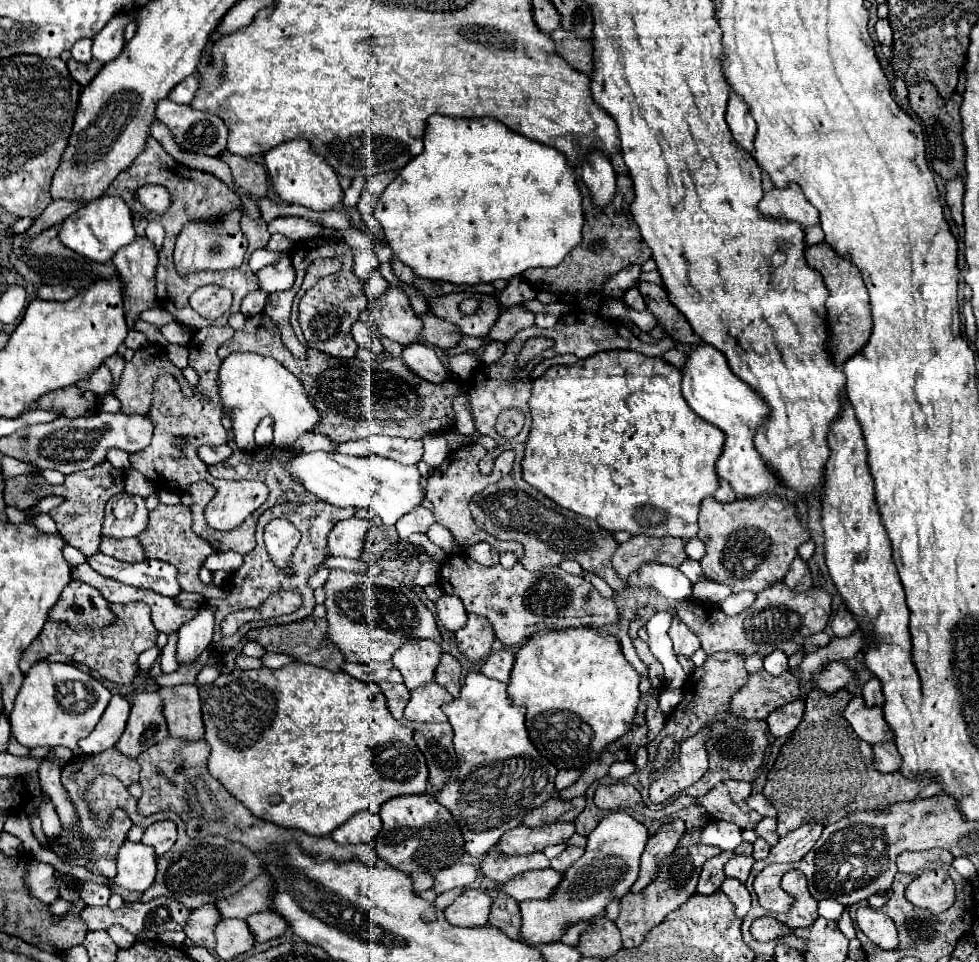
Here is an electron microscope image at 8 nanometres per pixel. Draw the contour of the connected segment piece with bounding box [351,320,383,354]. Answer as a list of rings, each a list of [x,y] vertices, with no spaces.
[[[357,320],[353,324],[353,328],[351,328],[351,334],[353,334],[353,338],[355,338],[355,342],[357,342],[359,348],[367,348],[367,350],[371,350],[375,354],[383,352],[383,344],[381,344],[379,336],[371,330],[371,326],[367,322]]]

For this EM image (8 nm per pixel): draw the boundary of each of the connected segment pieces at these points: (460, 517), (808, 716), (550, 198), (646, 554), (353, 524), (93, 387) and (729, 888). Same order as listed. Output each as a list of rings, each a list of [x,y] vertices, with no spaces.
[[[475,442],[473,444],[465,444],[465,446],[457,448],[457,450],[453,450],[443,460],[443,464],[439,468],[435,468],[431,472],[431,476],[427,478],[427,484],[429,484],[427,486],[427,500],[433,504],[435,522],[445,526],[453,534],[453,538],[455,538],[455,542],[459,546],[465,548],[465,546],[471,546],[471,544],[477,544],[477,542],[489,542],[499,552],[511,550],[511,552],[515,552],[521,558],[523,556],[523,546],[519,542],[503,542],[503,540],[497,540],[491,534],[479,530],[475,520],[473,520],[473,516],[471,516],[471,512],[469,512],[469,500],[489,484],[487,476],[483,476],[479,472],[479,466],[477,466],[479,460],[485,454],[487,454],[487,450],[481,444],[475,444]]]
[[[815,688],[805,696],[803,720],[795,728],[795,734],[781,746],[763,788],[763,796],[777,808],[777,832],[781,838],[805,822],[827,826],[841,820],[845,814],[913,800],[933,780],[931,776],[907,780],[899,772],[877,772],[873,768],[871,744],[863,742],[843,718],[843,708],[849,700],[851,694],[847,690],[825,694]]]
[[[433,114],[427,120],[425,132],[427,132],[425,140],[423,140],[425,150],[399,172],[399,176],[387,186],[385,194],[375,204],[375,218],[383,226],[383,234],[385,234],[389,248],[403,264],[411,266],[417,276],[429,278],[429,280],[439,280],[439,282],[451,282],[451,284],[469,284],[469,286],[481,284],[481,282],[491,284],[499,278],[511,280],[513,276],[519,276],[529,268],[553,268],[553,266],[561,264],[561,260],[581,242],[581,230],[585,224],[583,206],[581,206],[583,198],[581,198],[581,192],[575,182],[575,170],[573,170],[573,166],[569,166],[565,154],[561,154],[559,150],[555,150],[551,146],[533,142],[521,134],[515,134],[515,132],[507,130],[505,124],[501,124],[493,118],[451,118],[451,116]]]
[[[633,536],[627,542],[619,544],[613,554],[613,568],[617,576],[627,582],[629,576],[649,560],[659,564],[679,566],[687,556],[683,550],[685,542],[681,538],[651,538],[651,536]]]
[[[355,516],[337,522],[327,536],[329,556],[359,558],[363,552],[363,546],[365,546],[367,530],[369,530],[369,522],[355,518]]]
[[[101,364],[87,380],[77,382],[77,386],[79,386],[81,390],[89,390],[89,392],[95,392],[95,394],[105,396],[105,394],[111,392],[111,386],[113,386],[111,370],[109,370],[105,364]]]
[[[725,878],[725,882],[721,884],[721,890],[723,890],[723,892],[729,896],[729,900],[733,902],[735,914],[737,914],[739,918],[743,918],[743,916],[749,912],[749,908],[751,908],[751,894],[749,894],[749,890],[745,888],[745,884],[739,882],[737,878]]]

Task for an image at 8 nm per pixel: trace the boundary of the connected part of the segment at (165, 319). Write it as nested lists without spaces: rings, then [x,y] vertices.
[[[149,308],[149,310],[141,312],[141,320],[149,322],[149,324],[153,324],[153,326],[163,326],[163,324],[173,322],[175,318],[173,318],[167,310],[163,310],[163,308]]]

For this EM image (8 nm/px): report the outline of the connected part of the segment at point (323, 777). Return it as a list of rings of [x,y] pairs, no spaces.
[[[293,662],[287,664],[279,670],[269,670],[269,668],[259,668],[259,670],[235,670],[231,674],[221,674],[213,684],[201,686],[199,688],[201,696],[201,712],[203,712],[203,724],[205,724],[205,740],[211,746],[211,756],[209,756],[209,772],[213,778],[221,780],[225,788],[233,790],[237,798],[253,812],[257,818],[269,820],[277,826],[285,828],[299,828],[307,834],[313,836],[327,836],[331,834],[337,826],[347,822],[355,812],[361,810],[371,810],[379,812],[381,804],[395,798],[395,796],[405,796],[405,794],[425,794],[427,792],[427,782],[429,782],[429,770],[425,764],[423,754],[419,752],[415,740],[413,740],[413,728],[399,724],[391,712],[387,710],[385,696],[379,688],[379,684],[365,684],[361,680],[351,678],[349,674],[341,672],[331,672],[327,668],[317,668],[311,664],[301,664]]]

